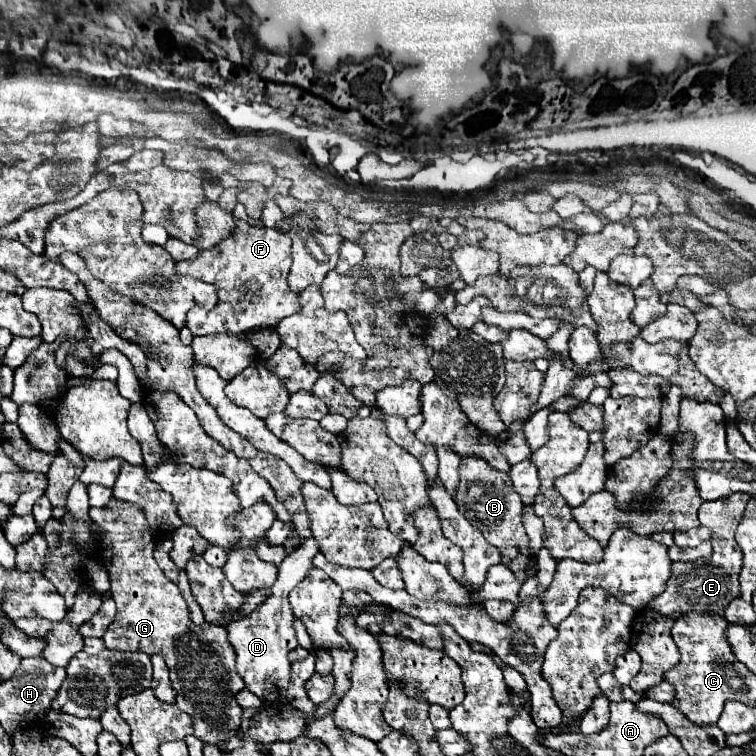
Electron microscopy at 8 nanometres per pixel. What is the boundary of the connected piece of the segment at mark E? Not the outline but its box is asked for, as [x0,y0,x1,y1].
[648,492,750,616]

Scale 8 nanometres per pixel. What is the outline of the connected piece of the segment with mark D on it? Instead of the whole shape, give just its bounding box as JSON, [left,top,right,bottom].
[226,538,318,704]

